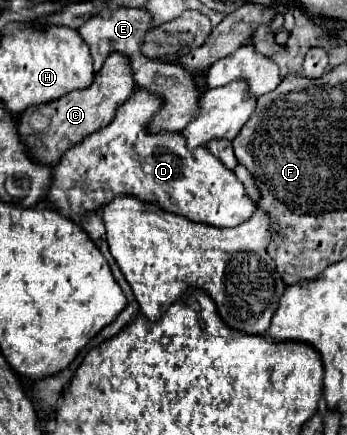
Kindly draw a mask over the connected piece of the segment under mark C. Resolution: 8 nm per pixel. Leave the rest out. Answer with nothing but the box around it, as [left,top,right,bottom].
[18,51,136,165]

